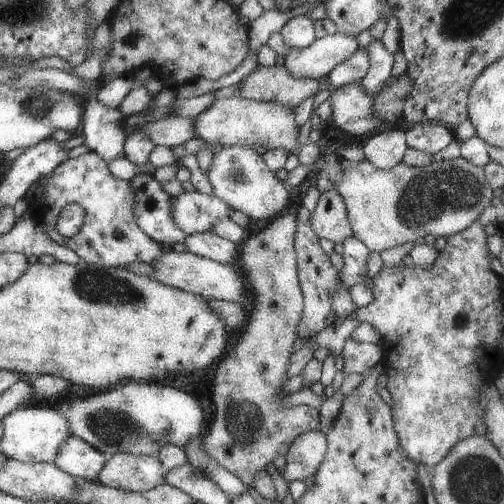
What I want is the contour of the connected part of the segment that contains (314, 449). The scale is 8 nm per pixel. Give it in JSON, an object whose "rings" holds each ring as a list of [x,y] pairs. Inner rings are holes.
{"rings":[[[317,430],[298,435],[286,452],[286,464],[280,475],[286,482],[314,476],[324,460],[328,445],[326,435]]]}

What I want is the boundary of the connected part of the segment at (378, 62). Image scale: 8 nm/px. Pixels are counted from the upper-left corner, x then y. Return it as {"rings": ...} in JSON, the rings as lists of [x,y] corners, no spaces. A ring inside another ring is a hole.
{"rings":[[[373,40],[366,48],[371,52],[371,69],[368,70],[367,77],[360,83],[364,92],[372,98],[378,98],[392,76],[392,65],[394,57],[386,48],[383,40]]]}

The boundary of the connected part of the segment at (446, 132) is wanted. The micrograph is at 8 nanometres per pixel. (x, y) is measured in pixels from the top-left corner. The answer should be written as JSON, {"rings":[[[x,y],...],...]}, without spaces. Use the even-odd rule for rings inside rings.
{"rings":[[[438,122],[414,124],[405,133],[407,134],[407,148],[415,148],[433,155],[440,152],[442,148],[446,148],[454,140],[454,134],[450,132],[450,128]]]}

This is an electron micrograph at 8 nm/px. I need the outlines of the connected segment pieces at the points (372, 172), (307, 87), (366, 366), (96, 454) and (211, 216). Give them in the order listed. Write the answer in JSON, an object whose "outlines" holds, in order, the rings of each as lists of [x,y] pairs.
{"outlines":[[[[462,157],[431,162],[424,168],[402,162],[388,170],[380,170],[364,159],[356,166],[342,170],[338,176],[335,187],[347,203],[347,217],[352,225],[353,236],[363,242],[372,252],[378,253],[386,248],[398,246],[398,238],[402,238],[402,242],[416,240],[428,234],[448,238],[478,221],[484,210],[496,202],[484,169]]],[[[284,65],[257,66],[248,76],[242,78],[240,97],[262,102],[280,102],[282,106],[295,108],[306,98],[316,96],[322,84],[330,80],[294,78]]],[[[348,338],[341,355],[345,363],[343,372],[346,375],[370,371],[382,360],[383,347],[379,344],[354,341]]],[[[71,435],[59,449],[59,454],[52,464],[81,480],[98,482],[98,474],[108,458],[110,455],[84,442],[82,438]]],[[[196,191],[174,196],[170,204],[174,226],[182,228],[184,234],[210,232],[217,221],[229,218],[230,213],[231,206],[223,199]]]]}

